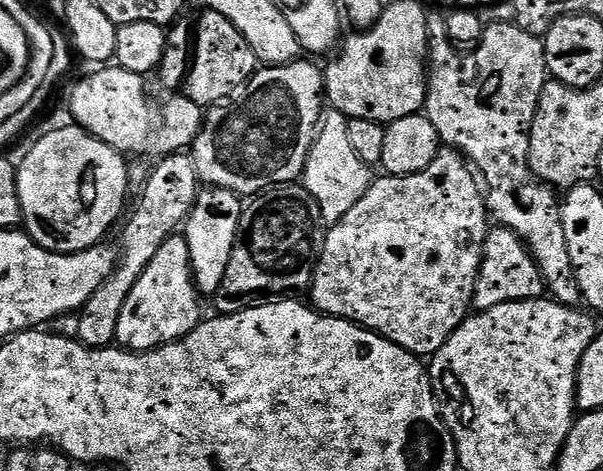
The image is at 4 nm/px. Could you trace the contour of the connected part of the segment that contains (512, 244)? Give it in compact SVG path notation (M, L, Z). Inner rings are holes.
M496 226L488 230L487 244L483 250L483 264L475 286L474 310L488 311L493 309L493 305L538 299L544 291L543 278L527 246L508 227Z

